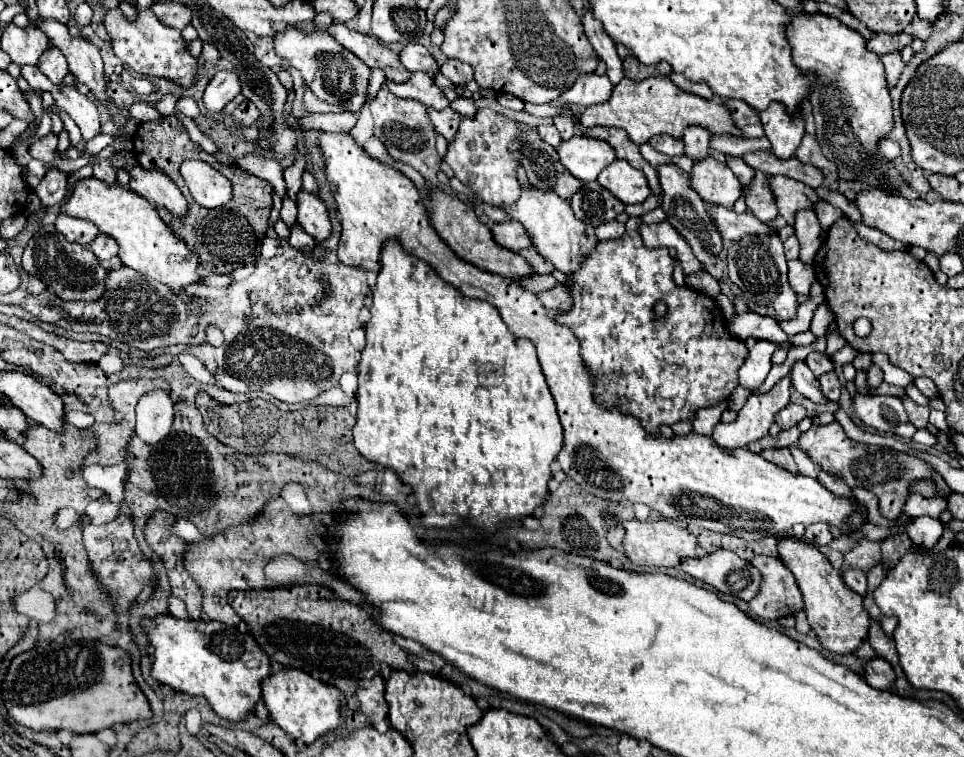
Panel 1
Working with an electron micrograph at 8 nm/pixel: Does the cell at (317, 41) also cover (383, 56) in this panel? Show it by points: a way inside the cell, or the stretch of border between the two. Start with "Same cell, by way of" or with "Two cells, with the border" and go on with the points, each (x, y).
Two cells, with the border (335, 22), (327, 27), (328, 34), (336, 42), (344, 46), (344, 48), (358, 56), (371, 69)

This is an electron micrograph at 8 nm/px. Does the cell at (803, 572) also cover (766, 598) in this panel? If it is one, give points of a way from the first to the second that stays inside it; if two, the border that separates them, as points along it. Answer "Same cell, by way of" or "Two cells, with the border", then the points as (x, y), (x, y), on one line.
Two cells, with the border (779, 557), (790, 569), (790, 572), (793, 572), (798, 588), (803, 596), (804, 610)

